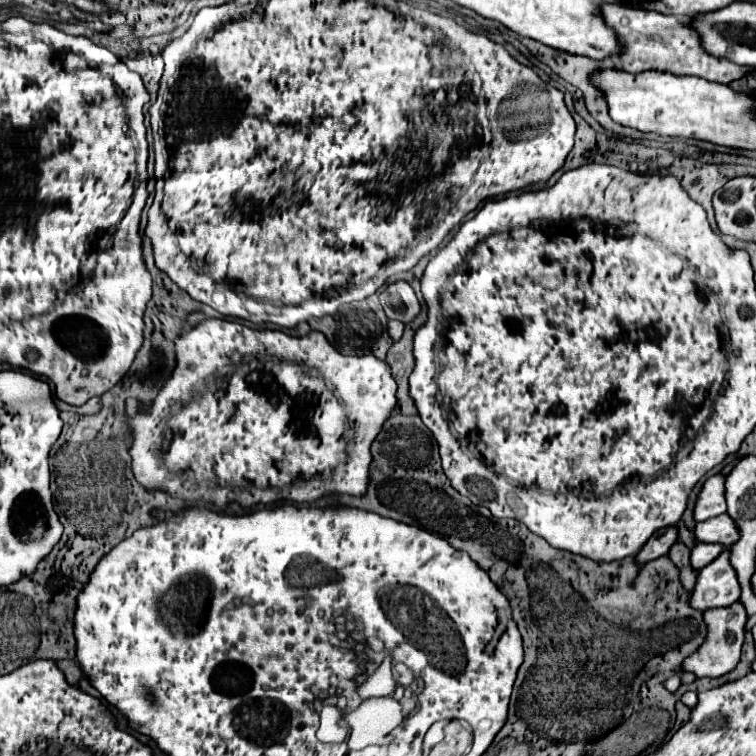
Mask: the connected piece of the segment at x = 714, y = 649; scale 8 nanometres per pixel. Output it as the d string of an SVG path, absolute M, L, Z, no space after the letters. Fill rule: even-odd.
M737 600L727 608L705 610L703 616L705 616L705 622L707 622L707 628L709 628L707 642L693 656L689 656L683 662L683 670L693 672L697 678L703 678L703 676L719 678L719 676L731 672L739 662L739 652L741 652L741 646L743 646L743 628L745 628L745 622L747 622L747 610Z

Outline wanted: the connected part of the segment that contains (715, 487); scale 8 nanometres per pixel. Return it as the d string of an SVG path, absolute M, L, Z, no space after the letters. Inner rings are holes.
M715 474L715 476L705 480L703 490L699 492L699 498L697 498L697 506L695 506L695 520L697 522L719 516L727 510L723 486L725 486L725 476L723 474Z

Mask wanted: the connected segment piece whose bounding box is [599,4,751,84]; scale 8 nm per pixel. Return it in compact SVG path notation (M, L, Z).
M599 4L599 10L603 10L603 20L607 22L607 26L611 26L611 30L615 30L615 34L619 34L619 44L625 48L623 54L619 54L625 72L667 70L681 76L699 76L711 82L729 84L731 80L741 78L751 70L703 52L699 36L687 26L685 18L665 16L655 10L639 10L613 4Z

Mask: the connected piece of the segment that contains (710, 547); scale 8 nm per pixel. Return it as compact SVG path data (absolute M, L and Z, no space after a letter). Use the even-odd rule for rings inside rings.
M699 542L699 544L691 550L691 566L693 566L695 570L701 570L701 568L707 566L709 562L713 562L721 552L723 552L723 546L719 546L719 544Z

